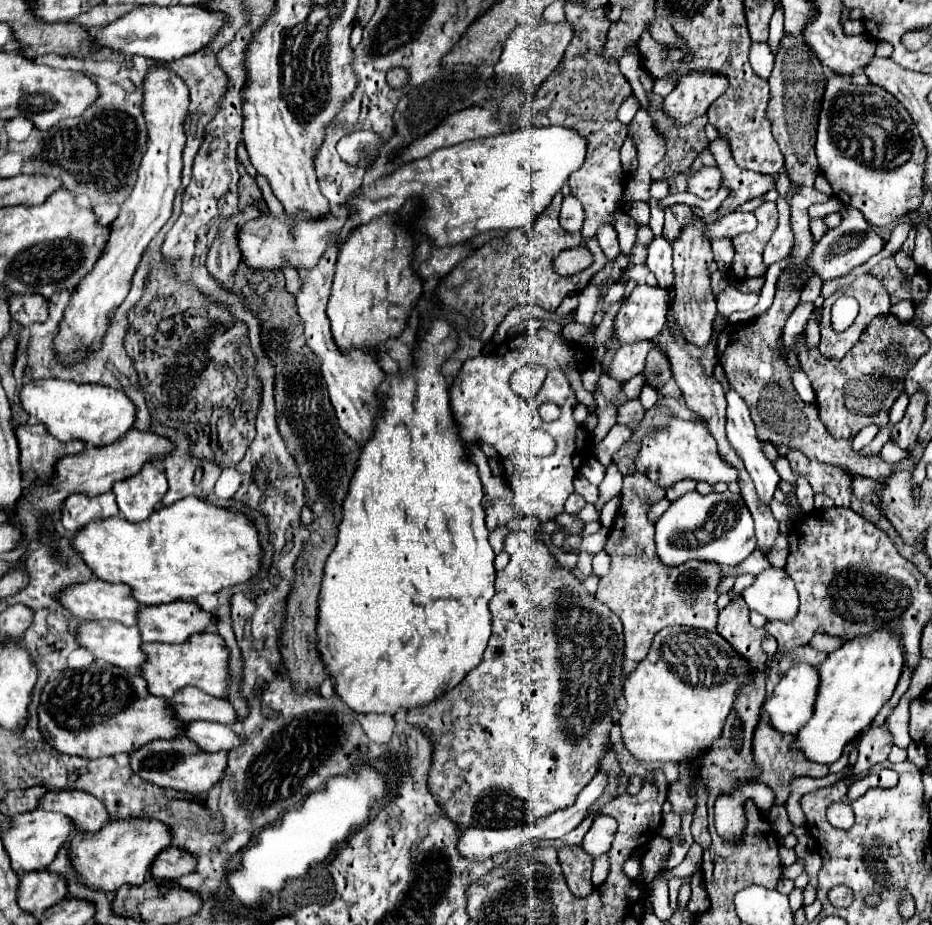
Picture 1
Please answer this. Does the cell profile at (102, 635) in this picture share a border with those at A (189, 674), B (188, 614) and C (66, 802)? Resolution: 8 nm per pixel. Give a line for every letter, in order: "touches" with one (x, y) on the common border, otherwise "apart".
A: touches (145, 655)
B: touches (140, 634)
C: apart

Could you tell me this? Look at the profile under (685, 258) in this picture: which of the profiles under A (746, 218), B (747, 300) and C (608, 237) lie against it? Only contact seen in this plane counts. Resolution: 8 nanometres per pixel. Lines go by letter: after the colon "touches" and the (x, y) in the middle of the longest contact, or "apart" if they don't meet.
A: touches (706, 234)
B: touches (716, 303)
C: apart

